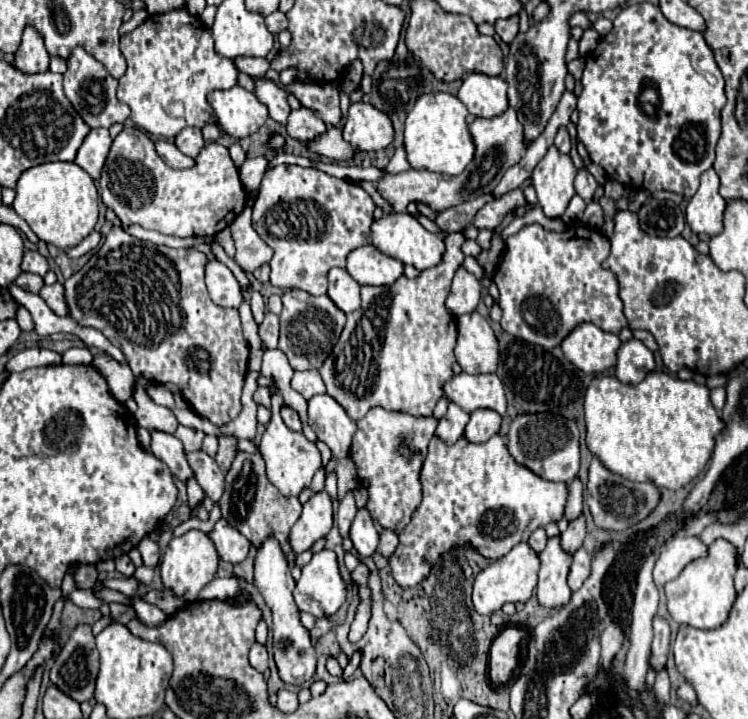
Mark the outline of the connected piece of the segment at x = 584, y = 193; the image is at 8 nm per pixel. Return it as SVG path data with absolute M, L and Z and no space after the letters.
M586 168L578 170L578 176L576 176L576 192L578 192L578 196L582 196L586 202L592 202L592 196L594 196L596 188L598 188L598 182L594 180L594 176Z

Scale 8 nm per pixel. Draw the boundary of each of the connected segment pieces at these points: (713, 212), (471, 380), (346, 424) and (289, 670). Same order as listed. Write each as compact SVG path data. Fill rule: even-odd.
M710 168L700 176L698 192L688 200L686 206L686 222L694 234L714 236L722 232L722 212L726 208L726 200L718 194L718 174Z
M458 374L444 384L446 396L462 406L462 410L472 412L478 408L490 408L498 414L506 414L506 394L500 378L496 374Z
M320 394L308 400L308 426L316 432L318 440L330 446L334 458L340 460L348 456L356 422L332 396Z
M268 538L258 554L256 554L256 564L254 564L254 586L264 594L266 604L272 608L272 618L274 618L274 628L272 628L272 636L274 636L274 660L278 664L280 670L280 678L288 684L304 684L306 680L312 678L314 670L316 670L316 656L310 644L310 632L300 624L300 616L298 616L298 608L294 604L292 598L292 590L294 590L294 578L290 574L290 566L278 546L276 540Z

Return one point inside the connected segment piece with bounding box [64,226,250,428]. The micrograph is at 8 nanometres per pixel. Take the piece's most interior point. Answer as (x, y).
(150, 301)

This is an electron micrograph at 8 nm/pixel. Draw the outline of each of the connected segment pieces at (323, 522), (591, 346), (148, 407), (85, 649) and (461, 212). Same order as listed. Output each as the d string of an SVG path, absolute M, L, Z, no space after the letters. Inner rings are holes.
M326 490L316 492L302 510L302 516L292 526L290 532L290 544L296 554L308 550L318 538L326 536L332 528L332 498Z
M580 324L562 342L562 352L578 370L602 374L616 364L616 350L620 344L616 334L604 332L594 324Z
M136 388L134 400L138 404L138 410L134 414L138 426L148 428L148 430L160 430L160 432L174 434L174 430L178 428L178 420L166 406L154 404L142 388Z
M88 624L76 626L60 654L50 668L50 680L58 690L76 702L90 700L94 696L94 682L98 674L98 650L94 634Z
M480 196L480 198L474 198L470 202L462 202L458 206L452 206L448 210L442 210L442 212L436 212L434 216L434 222L436 226L440 228L442 234L448 234L448 232L456 232L456 230L464 230L466 226L472 224L474 220L474 214L490 200L490 196Z

